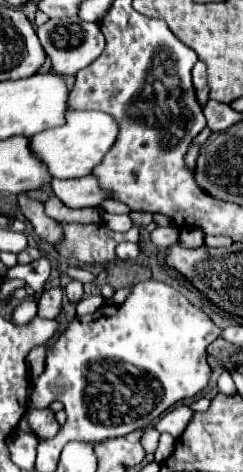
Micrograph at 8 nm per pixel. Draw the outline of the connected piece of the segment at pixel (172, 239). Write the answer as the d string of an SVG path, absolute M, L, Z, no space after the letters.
M168 226L168 228L156 228L152 234L150 234L150 240L154 246L160 246L160 248L168 248L172 244L176 244L178 240L178 228L176 226Z

